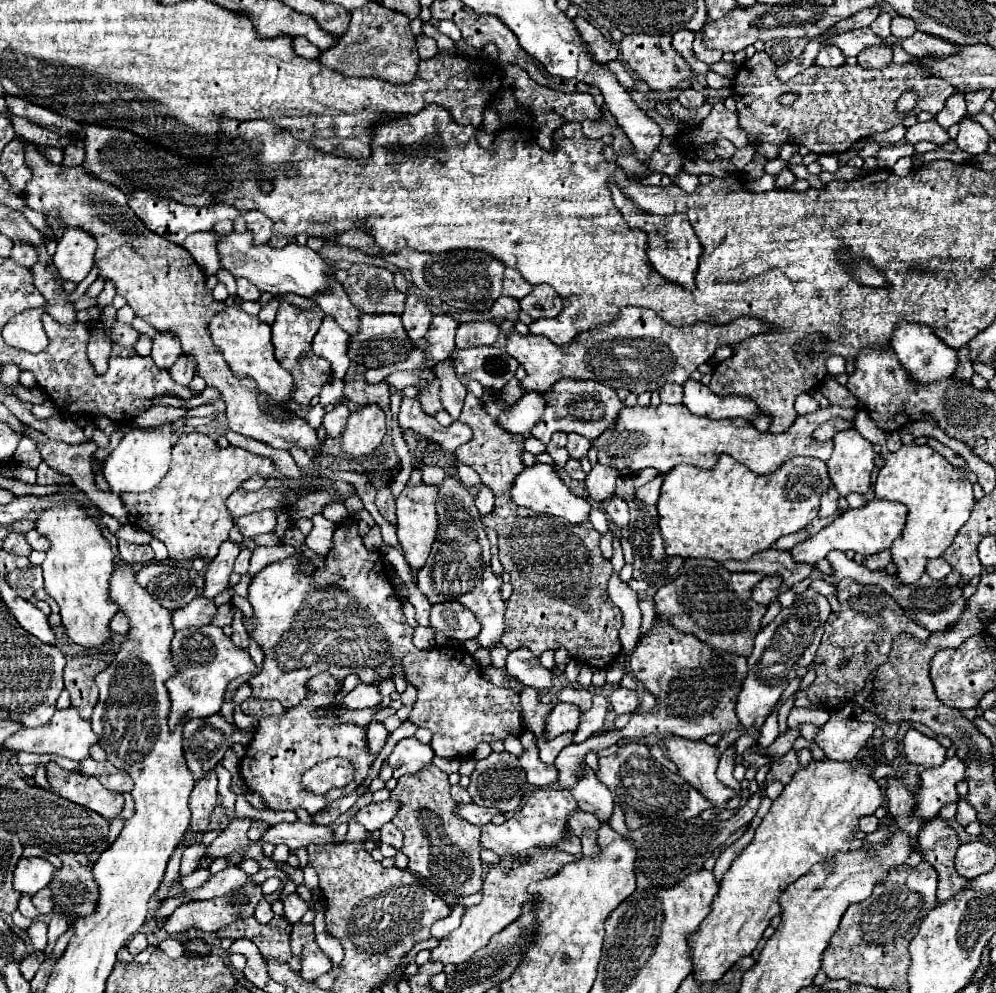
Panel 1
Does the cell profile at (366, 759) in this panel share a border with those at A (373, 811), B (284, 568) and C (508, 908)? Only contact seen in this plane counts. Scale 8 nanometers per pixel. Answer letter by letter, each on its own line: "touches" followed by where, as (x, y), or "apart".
A: apart
B: touches (309, 689)
C: apart

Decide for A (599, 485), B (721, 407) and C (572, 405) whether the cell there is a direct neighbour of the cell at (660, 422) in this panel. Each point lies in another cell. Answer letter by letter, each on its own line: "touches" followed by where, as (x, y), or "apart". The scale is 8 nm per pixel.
A: touches (610, 467)
B: touches (712, 419)
C: touches (610, 424)

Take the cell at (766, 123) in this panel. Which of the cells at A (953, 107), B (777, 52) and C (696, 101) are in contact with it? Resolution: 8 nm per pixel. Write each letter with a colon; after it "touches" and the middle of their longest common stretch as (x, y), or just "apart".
A: touches (944, 102)
B: touches (770, 58)
C: apart

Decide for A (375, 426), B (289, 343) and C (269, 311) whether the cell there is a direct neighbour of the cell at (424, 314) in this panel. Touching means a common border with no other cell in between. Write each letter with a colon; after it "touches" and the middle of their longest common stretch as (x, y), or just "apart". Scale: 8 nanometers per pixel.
A: apart
B: apart
C: apart

